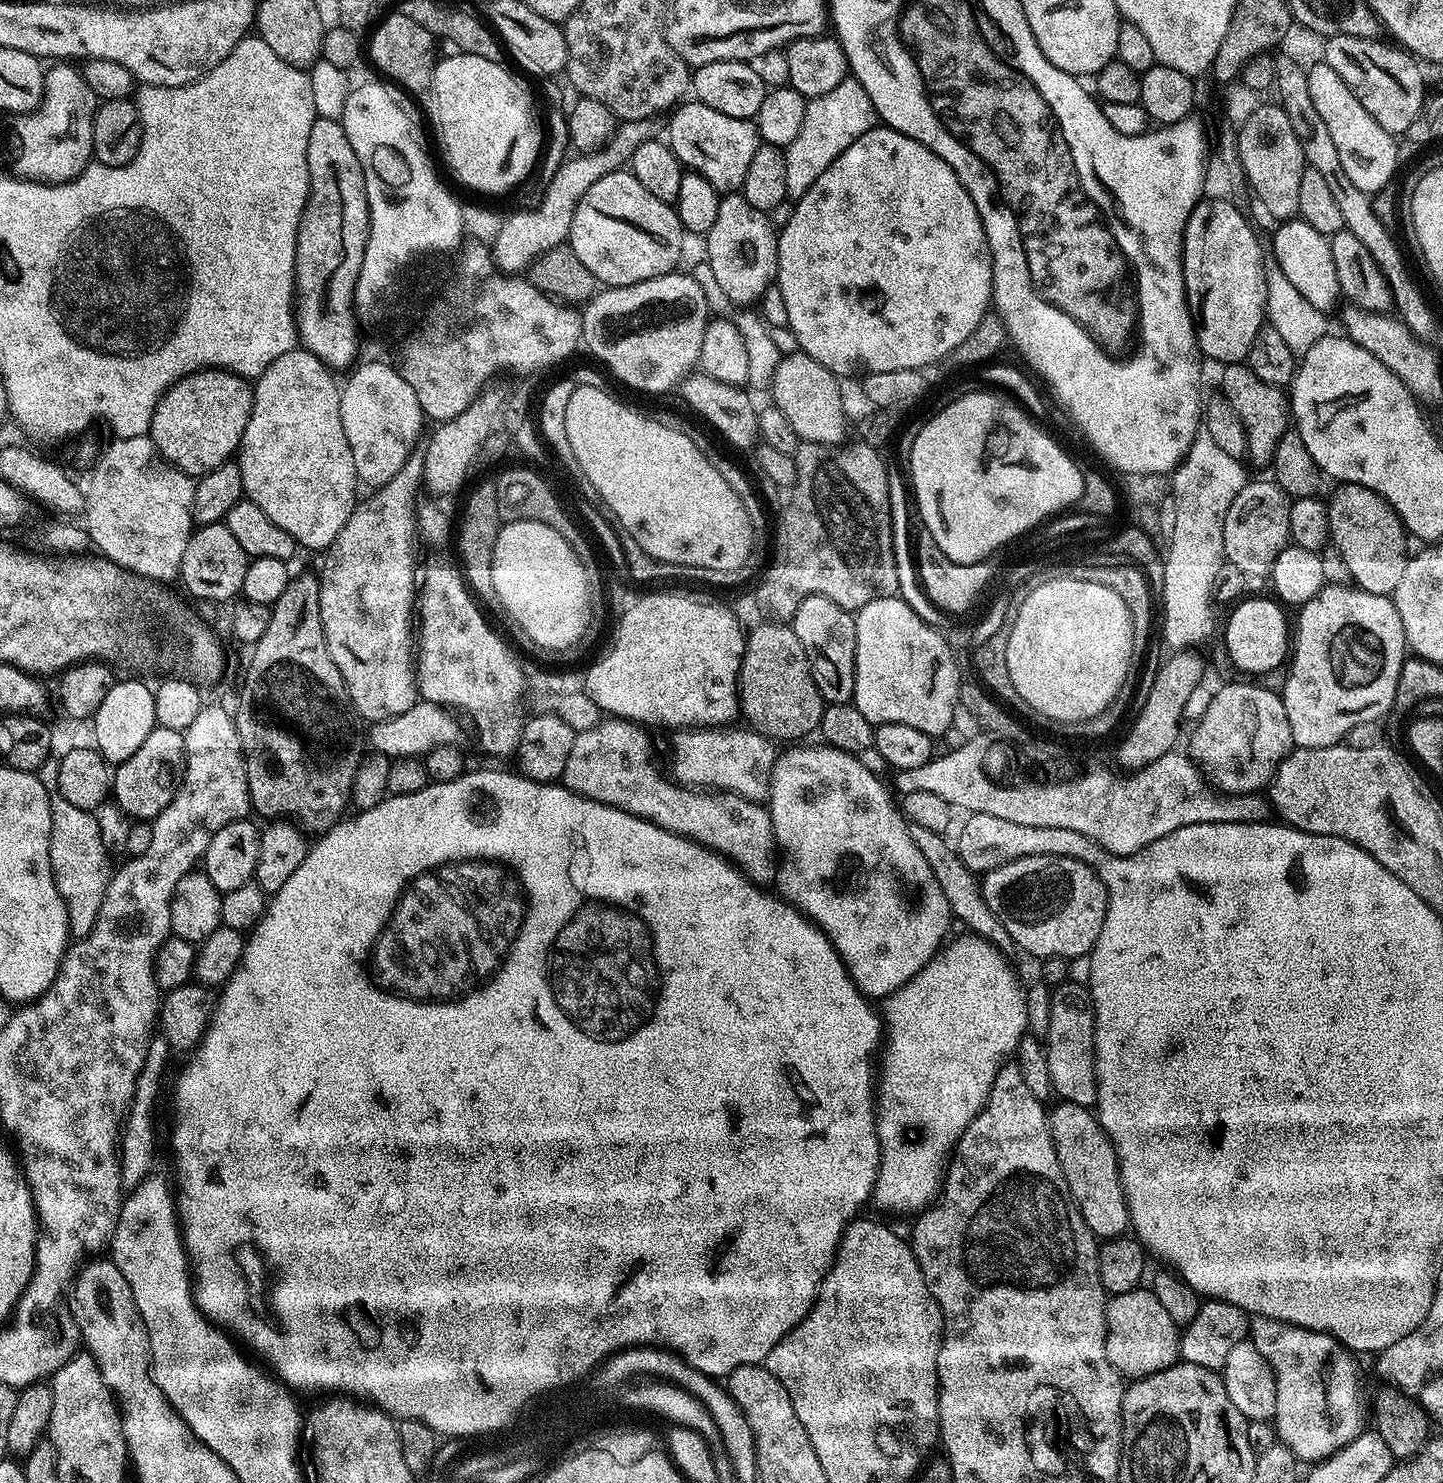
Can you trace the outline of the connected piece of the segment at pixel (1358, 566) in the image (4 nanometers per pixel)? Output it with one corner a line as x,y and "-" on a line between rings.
1341,483
1327,501
1330,518
1330,540
1342,552
1351,583
1370,594
1391,596
1402,579
1410,559
1409,533
1400,515
1374,490
1357,484

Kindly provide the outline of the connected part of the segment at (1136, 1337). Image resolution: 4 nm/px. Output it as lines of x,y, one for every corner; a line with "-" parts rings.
1141,1286
1126,1294
1112,1296
1106,1312
1106,1358
1120,1371
1120,1375
1132,1380
1154,1374
1177,1363
1180,1355
1180,1332
1174,1318
1166,1314
1162,1302
1154,1298
1151,1287

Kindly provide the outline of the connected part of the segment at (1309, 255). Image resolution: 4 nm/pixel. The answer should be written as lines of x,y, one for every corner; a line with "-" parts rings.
1299,218
1285,220
1277,223
1275,227
1272,248
1270,244
1271,259
1312,306
1318,306
1318,310
1325,314
1331,313
1331,308
1335,306
1336,300
1341,299
1341,294
1338,273
1334,270
1334,254
1330,254
1329,237
1318,234
1314,226

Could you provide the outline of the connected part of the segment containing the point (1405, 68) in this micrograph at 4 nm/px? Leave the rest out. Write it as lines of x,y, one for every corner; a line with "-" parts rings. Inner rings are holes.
1330,36
1324,40
1323,63
1330,65
1338,78
1354,90
1354,98
1366,106
1370,118
1374,118
1382,130
1400,138
1424,109
1424,72
1411,52
1404,51
1395,43
1387,43
1383,44
1380,38
1367,40
1357,36

